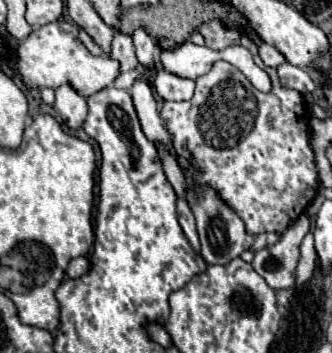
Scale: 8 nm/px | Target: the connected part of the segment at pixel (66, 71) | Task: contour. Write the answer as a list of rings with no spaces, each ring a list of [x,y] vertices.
[[[66,20],[30,32],[30,36],[16,48],[16,70],[28,88],[56,90],[62,84],[70,84],[84,98],[110,86],[120,72],[118,62],[110,56],[92,56],[78,40],[78,26]]]

